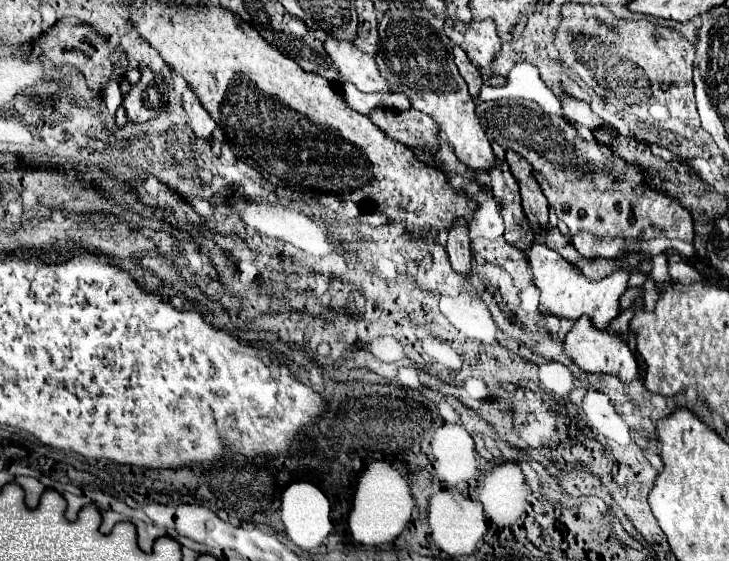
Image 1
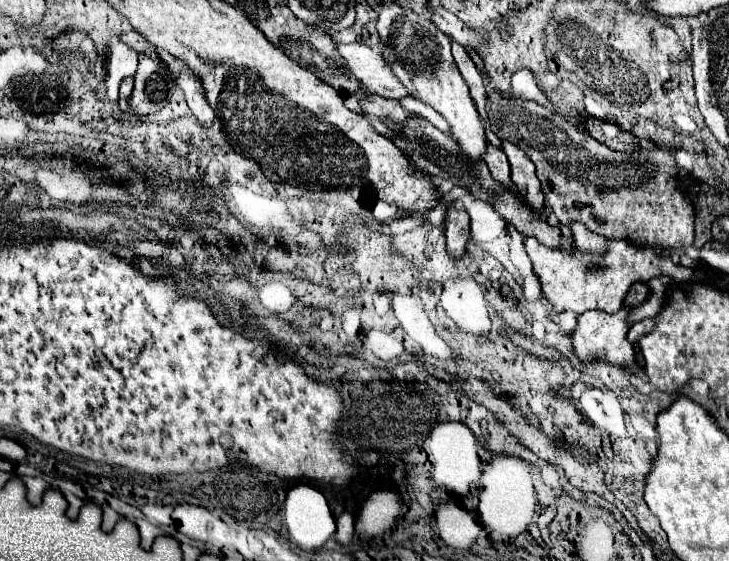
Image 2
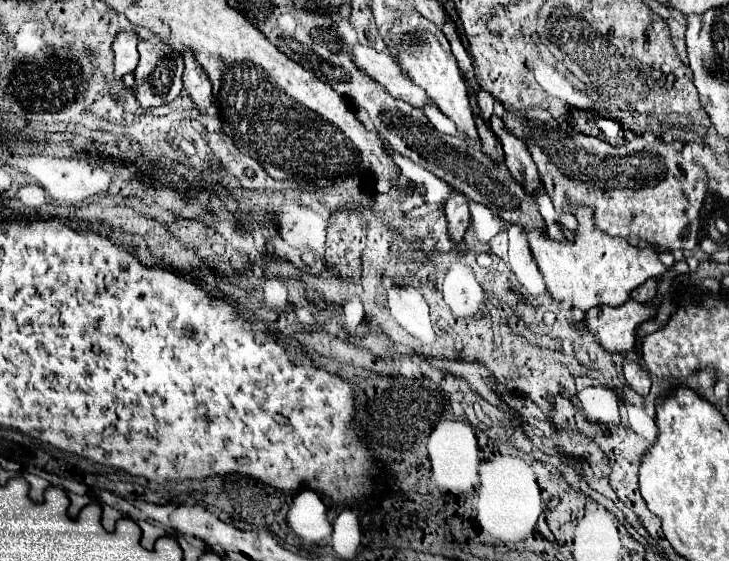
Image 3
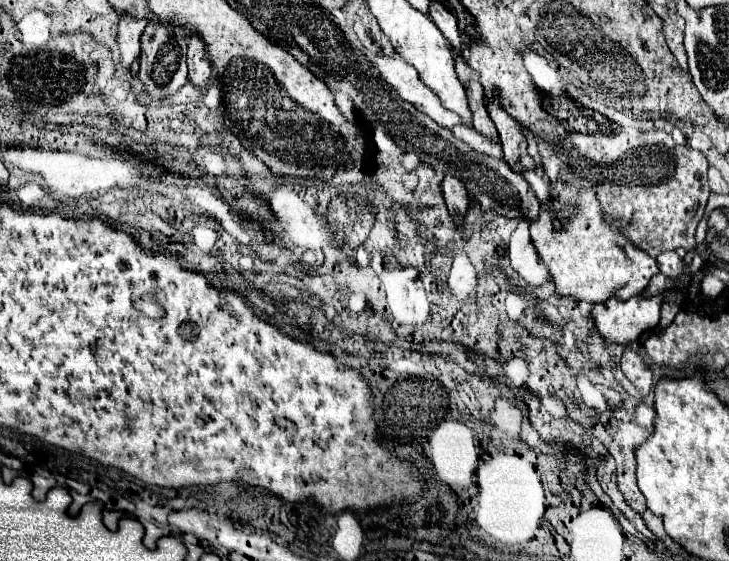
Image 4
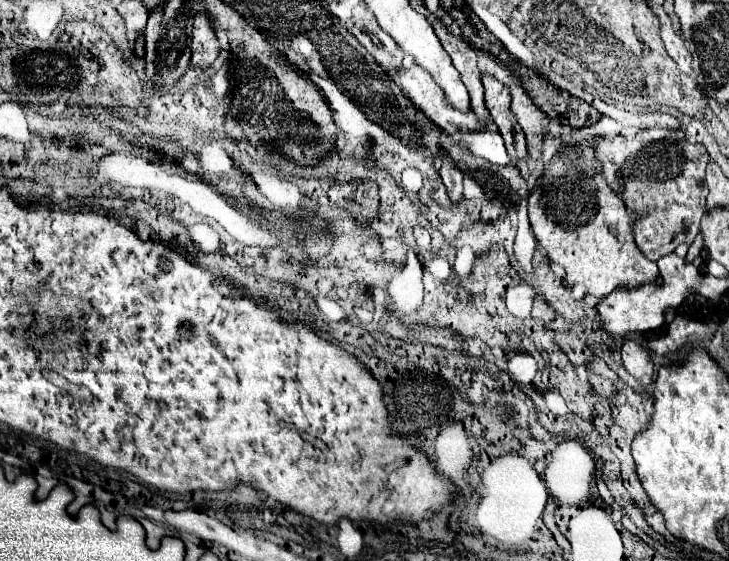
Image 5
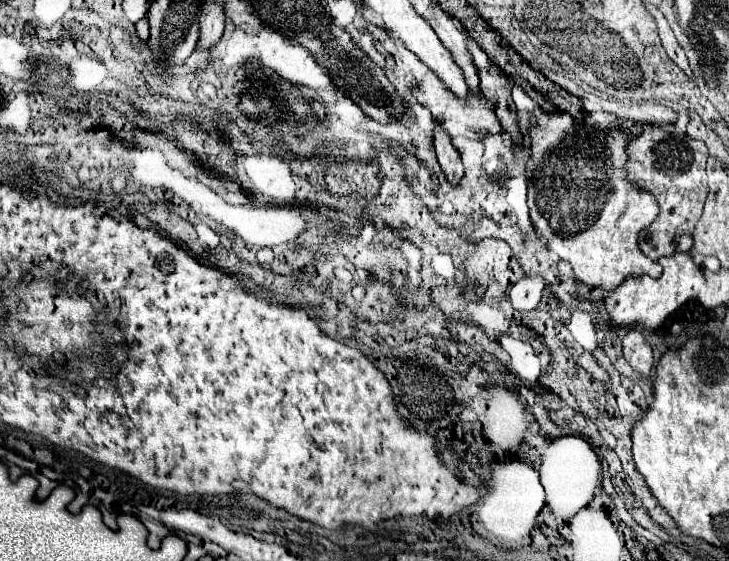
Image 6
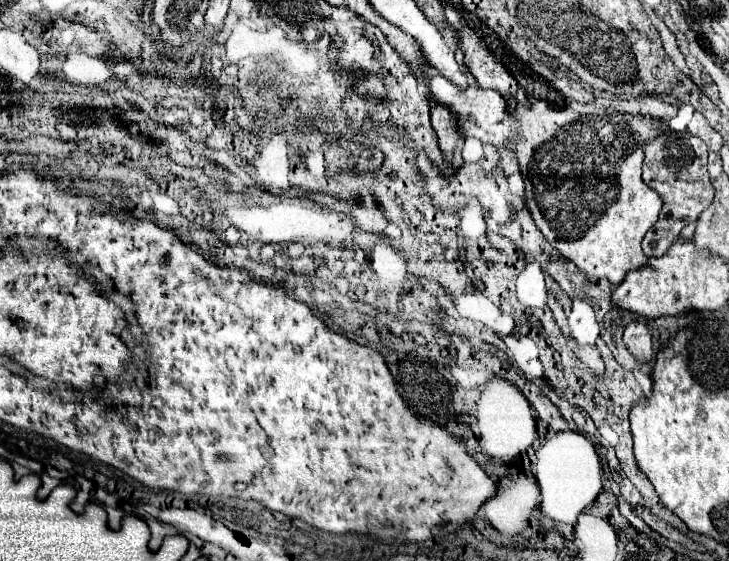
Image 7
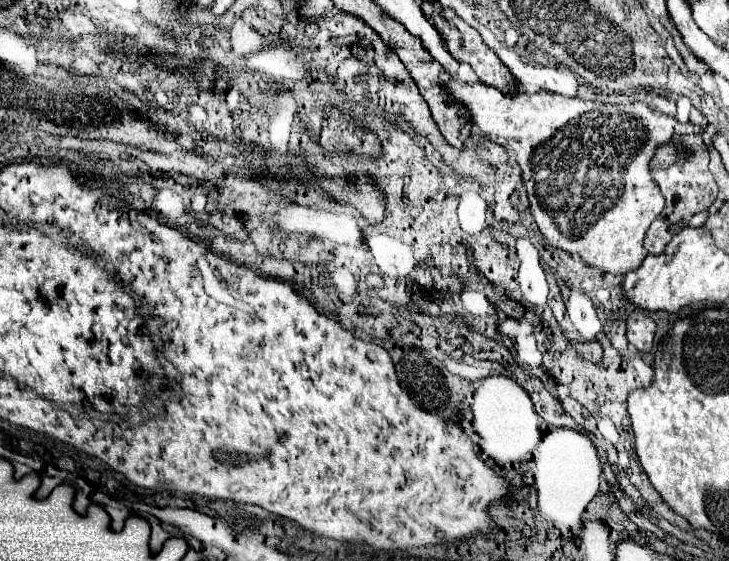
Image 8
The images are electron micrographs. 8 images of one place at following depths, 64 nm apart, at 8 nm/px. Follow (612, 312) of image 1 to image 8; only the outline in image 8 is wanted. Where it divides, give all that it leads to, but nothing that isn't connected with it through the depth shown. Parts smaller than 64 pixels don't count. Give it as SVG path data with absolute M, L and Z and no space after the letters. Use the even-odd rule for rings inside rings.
M448 78L444 82L444 90L448 96L452 96L454 100L458 100L468 112L470 112L470 122L472 122L472 128L484 136L486 140L494 142L494 144L500 144L504 150L508 150L510 156L516 158L518 166L522 168L522 180L524 180L524 186L526 186L526 192L528 192L528 200L530 200L530 210L532 210L532 216L540 228L540 232L544 236L548 236L548 242L554 244L556 248L562 248L570 254L578 254L582 258L584 264L588 266L594 266L594 268L600 268L604 274L614 274L614 276L620 276L620 274L626 274L630 270L636 270L642 260L648 256L642 248L642 240L644 240L644 234L646 230L650 228L650 224L656 220L656 216L662 212L664 208L664 196L662 192L656 188L656 184L652 182L650 178L650 172L648 172L648 162L652 158L652 152L656 150L658 144L664 144L668 142L674 132L676 134L698 134L698 126L692 126L692 124L678 124L672 116L664 116L664 114L658 114L654 110L650 110L644 102L634 102L634 104L602 104L602 102L590 102L590 100L580 100L580 98L566 98L566 96L560 96L560 94L550 94L550 92L540 92L540 94L516 94L516 96L506 96L502 94L498 88L492 88L492 86L486 86L486 84L480 84L480 82L474 82L474 84L468 84L460 78Z

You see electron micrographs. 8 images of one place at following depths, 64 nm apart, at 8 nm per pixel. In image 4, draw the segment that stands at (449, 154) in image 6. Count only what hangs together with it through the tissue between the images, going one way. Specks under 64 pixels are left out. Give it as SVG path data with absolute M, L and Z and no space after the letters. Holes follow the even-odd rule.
M444 176L442 192L444 192L444 200L446 200L446 206L448 206L452 220L456 222L456 226L462 226L462 220L464 220L468 206L470 206L464 184L460 184L460 180L456 180L452 176Z

